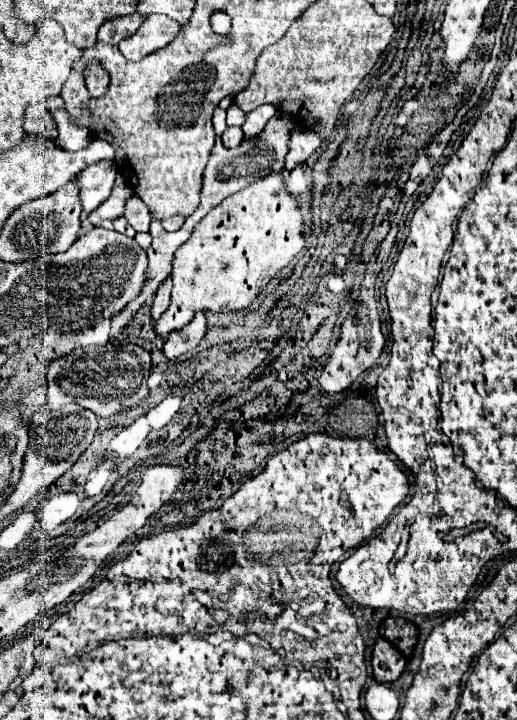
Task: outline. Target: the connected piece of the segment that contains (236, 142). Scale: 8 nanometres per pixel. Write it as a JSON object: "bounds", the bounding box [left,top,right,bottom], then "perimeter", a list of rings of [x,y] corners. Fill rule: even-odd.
{"bounds":[222,126,244,148],"perimeter":[[[232,126],[232,128],[228,128],[228,130],[224,132],[222,142],[224,142],[224,146],[226,146],[226,148],[238,148],[238,146],[240,146],[240,142],[242,142],[242,138],[244,138],[242,128]]]}

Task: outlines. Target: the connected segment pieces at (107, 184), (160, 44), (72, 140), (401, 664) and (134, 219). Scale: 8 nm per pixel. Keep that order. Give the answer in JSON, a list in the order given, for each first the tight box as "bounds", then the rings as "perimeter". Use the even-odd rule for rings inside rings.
[{"bounds":[78,160,118,214],"perimeter":[[[110,160],[92,164],[90,168],[86,168],[84,172],[78,174],[80,200],[82,200],[84,214],[90,214],[92,210],[96,210],[110,196],[116,174],[118,174],[118,170],[116,170],[114,162],[110,162]]]},{"bounds":[120,14,180,62],"perimeter":[[[152,14],[142,22],[140,30],[134,36],[120,42],[120,52],[128,60],[138,62],[144,56],[168,46],[178,36],[178,32],[180,24],[176,20],[164,14]]]},{"bounds":[48,96,92,151],"perimeter":[[[52,96],[48,100],[48,108],[52,114],[52,120],[58,127],[58,141],[62,150],[77,151],[86,148],[92,140],[90,130],[72,126],[72,118],[66,112],[65,103],[60,96]]]},{"bounds":[372,638,406,684],"perimeter":[[[378,638],[374,652],[372,652],[372,668],[374,668],[374,680],[390,684],[400,678],[400,674],[406,668],[406,658],[394,648],[388,640]]]},{"bounds":[124,194,150,232],"perimeter":[[[136,194],[126,202],[124,218],[128,220],[128,224],[130,224],[136,232],[148,232],[148,226],[150,226],[150,212],[148,212],[146,204],[144,204]]]}]

